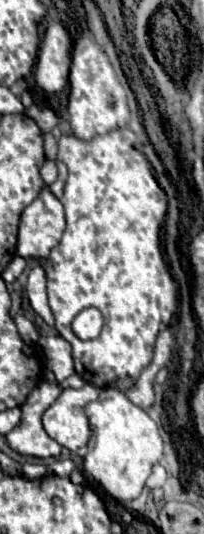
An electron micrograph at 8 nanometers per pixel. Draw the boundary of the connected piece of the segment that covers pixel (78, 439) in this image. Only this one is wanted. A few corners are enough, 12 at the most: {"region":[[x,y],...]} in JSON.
{"region":[[93,384],[65,388],[43,414],[47,434],[71,452],[91,436]]}

